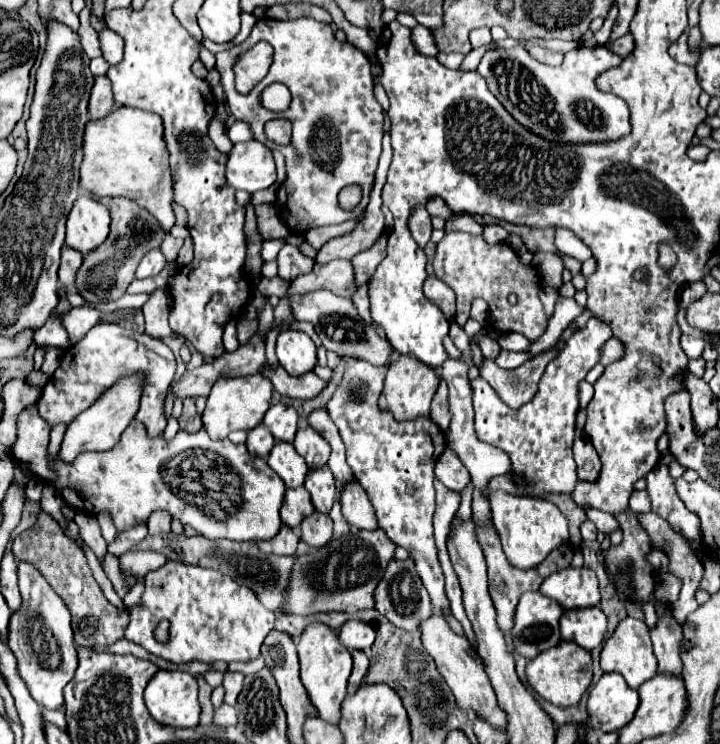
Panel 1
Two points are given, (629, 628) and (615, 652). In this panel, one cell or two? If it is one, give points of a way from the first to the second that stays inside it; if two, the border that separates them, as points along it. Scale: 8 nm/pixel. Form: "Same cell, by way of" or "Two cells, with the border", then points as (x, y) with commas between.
Same cell, by way of (626, 644)

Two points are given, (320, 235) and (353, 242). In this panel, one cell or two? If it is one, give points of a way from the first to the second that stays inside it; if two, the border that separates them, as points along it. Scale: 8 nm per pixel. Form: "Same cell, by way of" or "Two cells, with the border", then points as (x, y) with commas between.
Two cells, with the border (318, 250), (320, 250), (328, 241), (331, 241), (336, 237), (347, 235), (348, 233), (354, 231), (354, 229), (358, 226), (359, 220)

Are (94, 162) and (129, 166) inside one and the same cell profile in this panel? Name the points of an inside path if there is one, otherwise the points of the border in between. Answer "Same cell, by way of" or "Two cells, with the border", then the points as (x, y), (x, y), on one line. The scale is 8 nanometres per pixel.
Same cell, by way of (112, 162)

